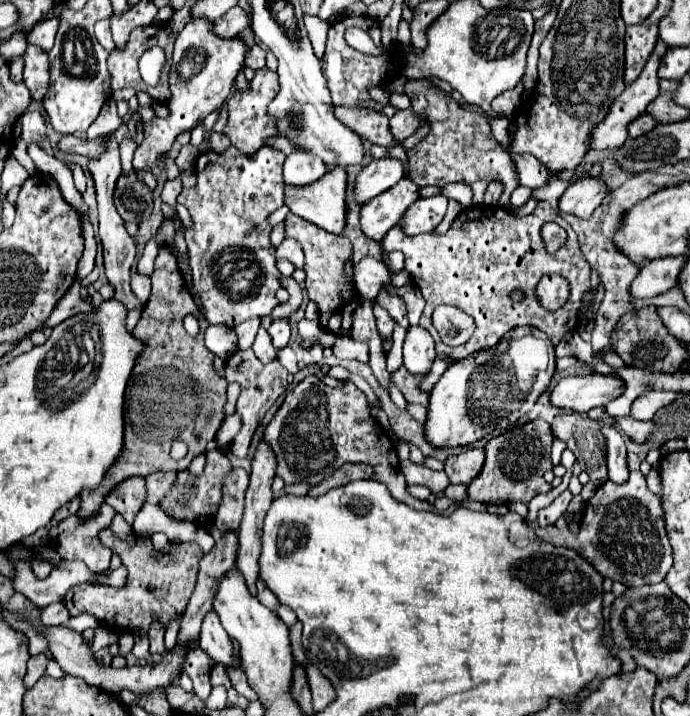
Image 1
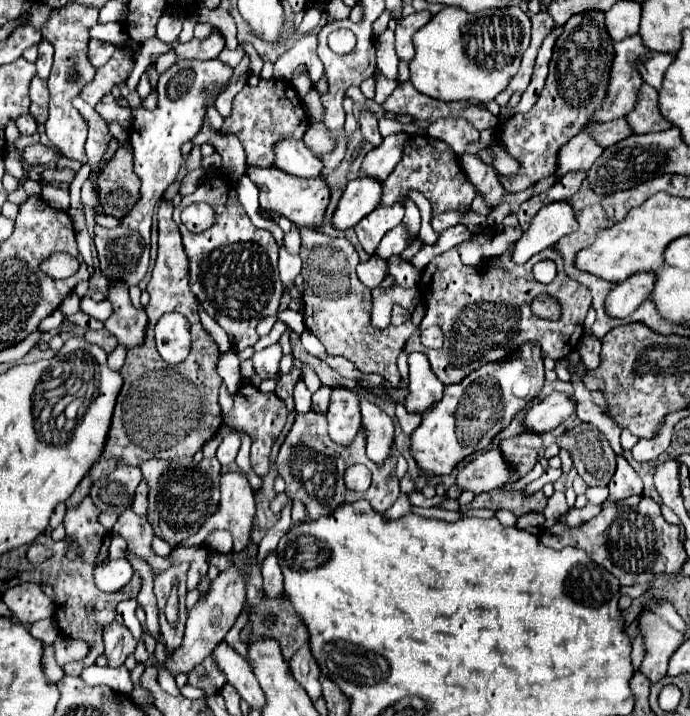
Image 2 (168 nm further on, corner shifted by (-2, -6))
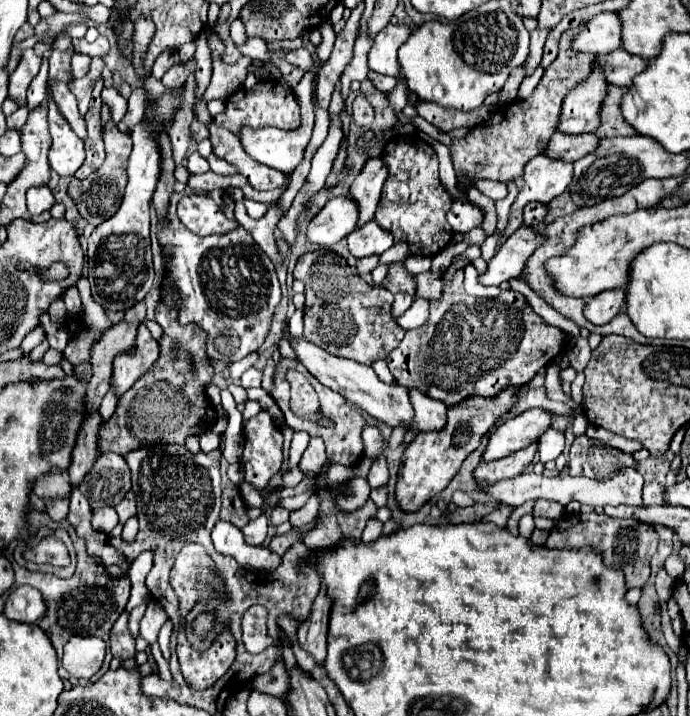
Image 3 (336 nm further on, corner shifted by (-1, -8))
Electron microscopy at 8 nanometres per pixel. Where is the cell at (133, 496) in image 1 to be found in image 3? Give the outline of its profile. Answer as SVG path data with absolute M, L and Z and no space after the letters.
M117 453L97 457L93 469L81 481L79 491L89 499L91 509L115 507L127 491L131 491L131 471L127 461Z

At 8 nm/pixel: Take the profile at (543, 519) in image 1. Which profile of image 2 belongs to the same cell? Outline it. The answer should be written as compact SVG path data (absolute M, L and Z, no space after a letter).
M556 491L556 493L548 499L548 505L546 505L546 509L544 509L544 515L546 515L546 519L556 519L556 517L562 517L566 511L568 511L568 507L566 507L564 493Z

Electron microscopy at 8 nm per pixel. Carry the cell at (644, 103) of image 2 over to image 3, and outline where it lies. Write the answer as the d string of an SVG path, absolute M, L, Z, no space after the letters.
M611 87L609 89L605 105L601 109L601 127L597 129L597 135L601 135L601 137L637 135L637 129L633 129L621 113L621 99L625 93L627 93L625 87Z

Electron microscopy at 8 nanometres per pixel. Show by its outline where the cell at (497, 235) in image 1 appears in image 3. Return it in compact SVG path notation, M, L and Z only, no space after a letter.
M457 269L453 279L449 283L443 281L443 295L437 301L431 301L431 315L423 325L407 331L405 339L399 343L399 347L389 355L389 369L399 385L403 387L417 387L423 393L429 393L429 397L437 397L445 405L455 405L457 401L463 401L465 397L477 395L493 395L509 385L525 385L529 383L537 369L549 365L555 357L559 357L563 351L567 351L569 335L553 325L547 325L529 305L525 295L505 289L495 299L481 299L471 297L463 289L463 269Z

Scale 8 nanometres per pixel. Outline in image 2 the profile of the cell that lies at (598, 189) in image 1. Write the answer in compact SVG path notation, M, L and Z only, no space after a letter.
M558 201L558 203L544 205L530 221L530 227L516 241L510 257L514 259L514 263L526 263L532 255L540 253L546 247L552 247L564 235L576 229L578 223L570 203Z

